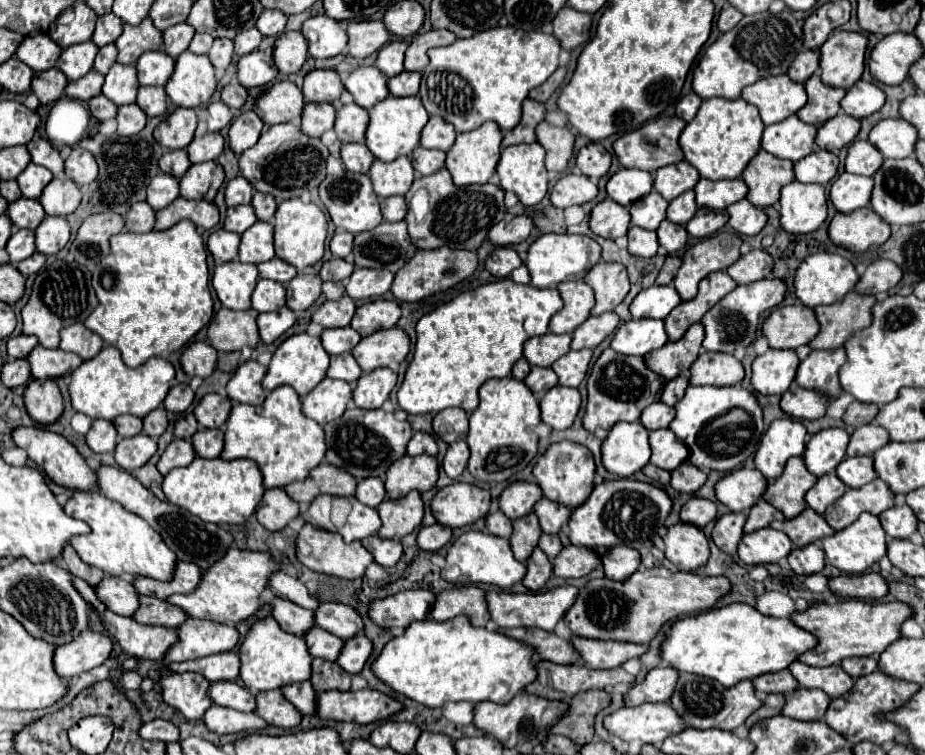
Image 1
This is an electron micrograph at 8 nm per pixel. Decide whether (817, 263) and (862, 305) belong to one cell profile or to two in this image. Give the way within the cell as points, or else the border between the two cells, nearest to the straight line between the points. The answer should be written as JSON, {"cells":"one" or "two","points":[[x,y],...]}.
{"cells":"two","points":[[814,309],[816,306],[839,302],[848,292],[853,291]]}

